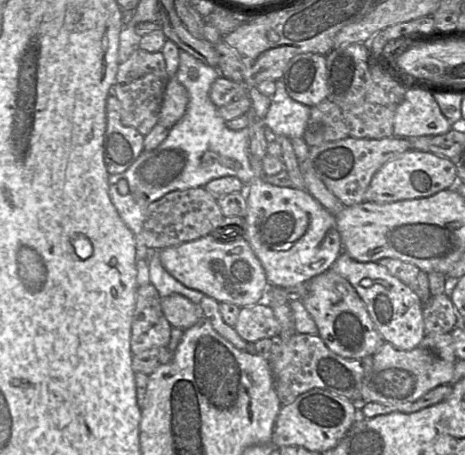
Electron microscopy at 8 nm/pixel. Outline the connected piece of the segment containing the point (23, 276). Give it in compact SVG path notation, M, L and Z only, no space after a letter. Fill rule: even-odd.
M22 246L17 252L17 274L23 286L33 293L39 292L46 281L46 267L41 255L31 247Z

